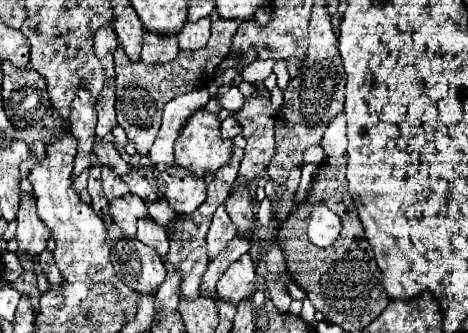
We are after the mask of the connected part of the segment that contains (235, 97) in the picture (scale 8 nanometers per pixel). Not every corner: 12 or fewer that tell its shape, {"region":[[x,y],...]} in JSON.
{"region":[[238,88],[214,98],[230,112],[240,110],[244,96]]}

